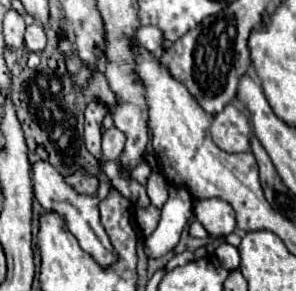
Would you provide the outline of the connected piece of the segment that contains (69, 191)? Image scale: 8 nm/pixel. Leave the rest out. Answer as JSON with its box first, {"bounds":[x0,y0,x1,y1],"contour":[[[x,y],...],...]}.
{"bounds":[32,162,118,270],"contour":[[[36,162],[32,166],[32,184],[34,184],[34,196],[42,204],[42,208],[46,212],[60,214],[60,218],[66,222],[66,228],[76,236],[82,250],[88,252],[100,264],[100,268],[106,270],[112,264],[116,264],[118,254],[116,254],[114,246],[110,244],[108,234],[106,234],[106,230],[104,230],[104,226],[100,222],[100,208],[98,208],[100,202],[106,198],[106,194],[110,190],[108,188],[111,185],[110,180],[100,183],[96,196],[88,196],[88,194],[80,194],[72,186],[68,186],[64,182],[64,178],[48,162]]]}

